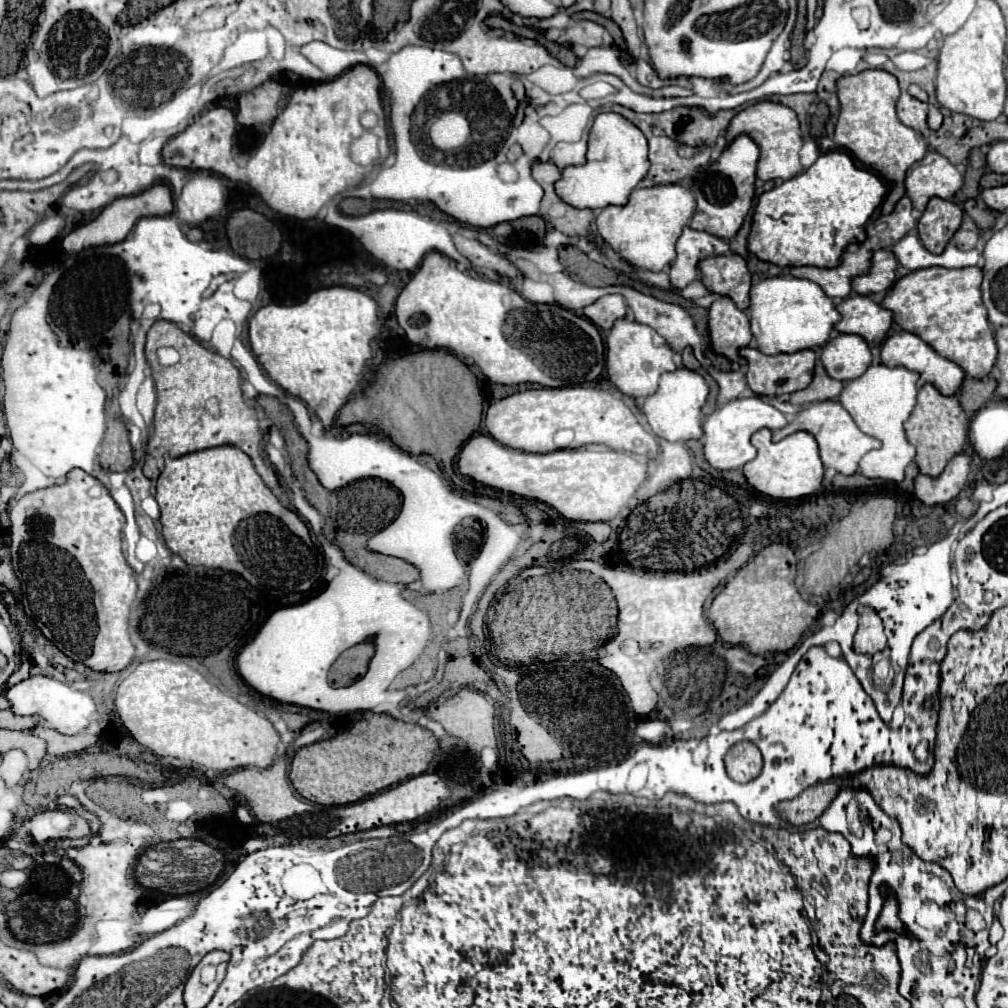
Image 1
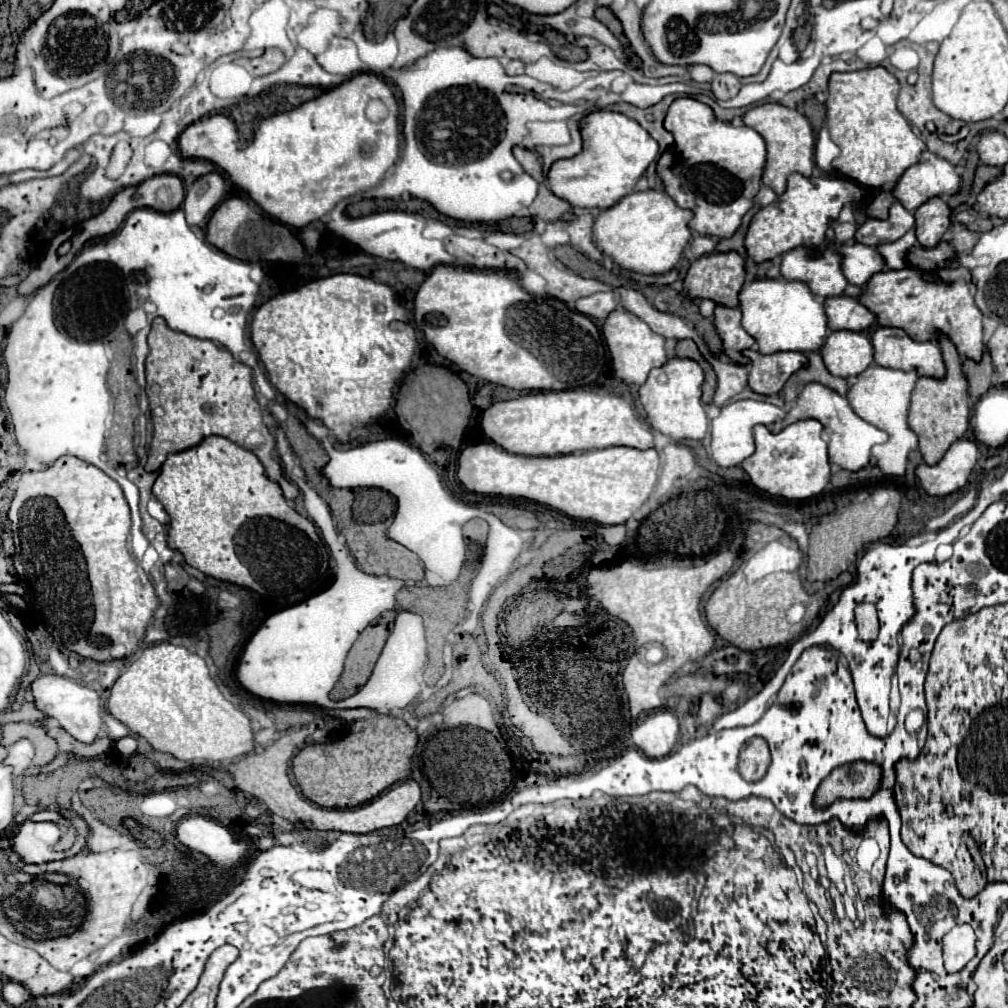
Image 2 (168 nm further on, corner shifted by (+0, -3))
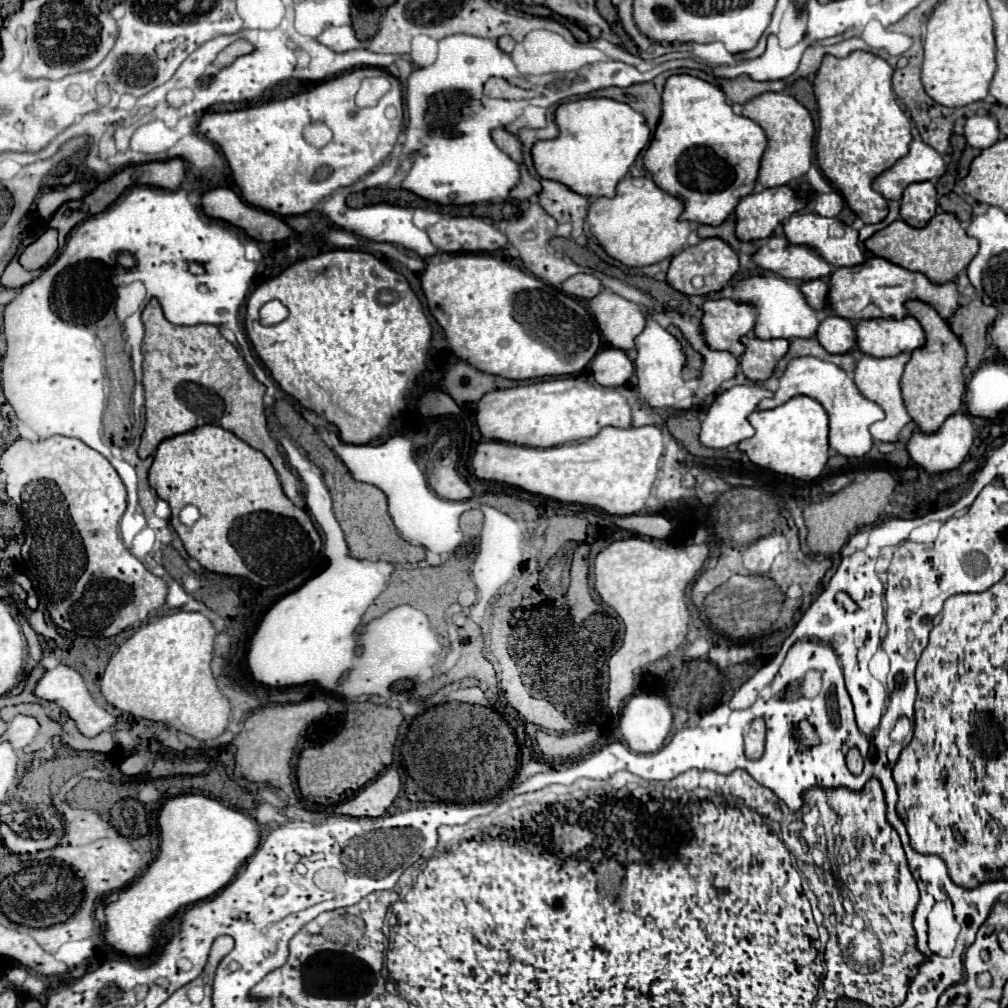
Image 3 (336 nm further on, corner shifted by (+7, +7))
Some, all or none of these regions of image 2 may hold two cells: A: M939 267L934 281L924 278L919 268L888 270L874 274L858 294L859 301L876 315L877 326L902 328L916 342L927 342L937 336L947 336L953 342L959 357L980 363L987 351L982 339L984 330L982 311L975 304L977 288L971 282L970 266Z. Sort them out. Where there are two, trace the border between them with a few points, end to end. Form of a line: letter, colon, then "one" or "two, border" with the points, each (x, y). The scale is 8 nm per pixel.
A: one

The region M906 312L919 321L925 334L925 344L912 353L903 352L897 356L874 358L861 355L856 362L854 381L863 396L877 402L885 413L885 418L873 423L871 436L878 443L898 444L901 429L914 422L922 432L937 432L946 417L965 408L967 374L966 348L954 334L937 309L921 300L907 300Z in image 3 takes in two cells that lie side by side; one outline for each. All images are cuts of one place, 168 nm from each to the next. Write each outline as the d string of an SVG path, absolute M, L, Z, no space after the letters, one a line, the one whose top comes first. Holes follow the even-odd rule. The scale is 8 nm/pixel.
M907 300L906 312L919 321L925 334L925 344L913 350L910 360L905 364L900 385L902 398L912 422L922 432L937 432L946 417L965 408L967 374L966 348L961 339L954 334L937 309L921 300Z
M903 352L897 356L886 358L874 358L874 356L861 355L856 362L854 371L854 381L857 388L860 389L863 396L868 397L868 400L877 402L885 413L885 418L881 421L873 423L870 427L871 436L878 443L888 442L898 444L898 437L901 429L912 422L909 413L907 413L904 400L902 398L902 388L900 381L905 368L905 364L910 360L911 353Z

